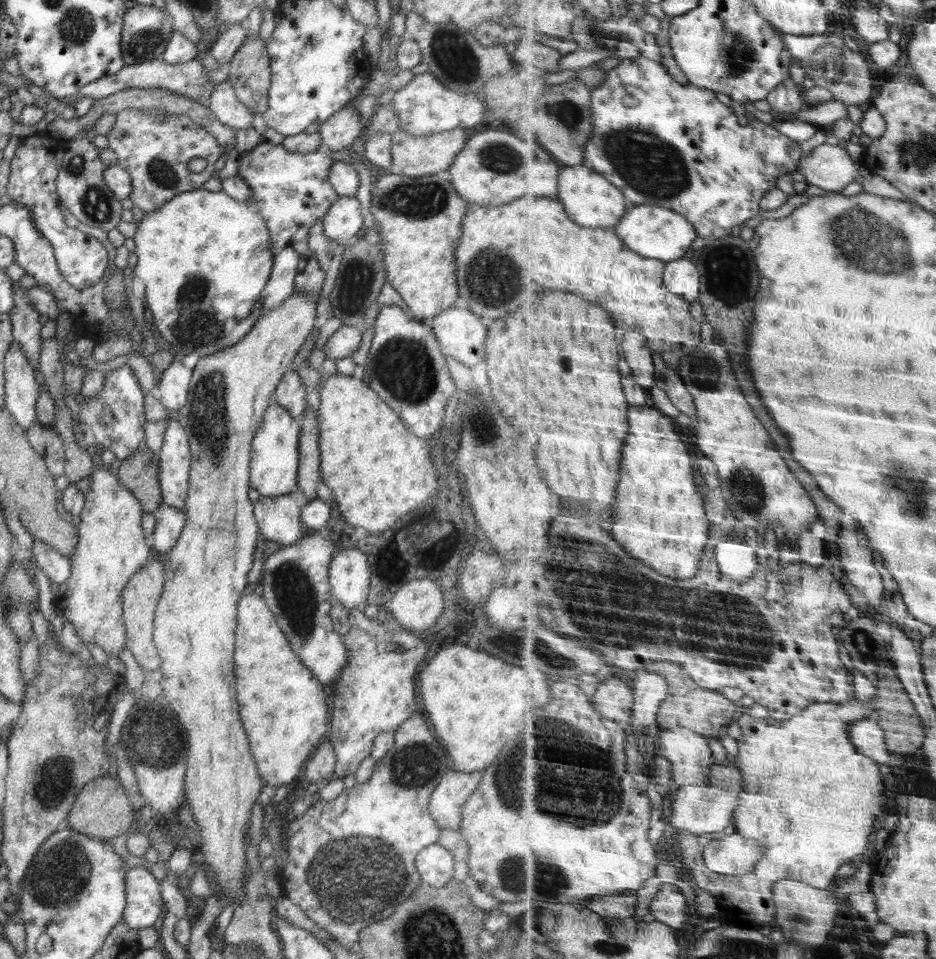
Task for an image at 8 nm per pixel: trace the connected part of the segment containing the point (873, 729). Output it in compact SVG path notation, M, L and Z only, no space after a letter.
M864 719L854 723L850 727L850 732L854 732L854 744L858 744L858 749L864 754L872 756L881 764L896 764L901 766L907 756L899 756L890 752L887 747L887 736L884 734L883 726L878 719Z

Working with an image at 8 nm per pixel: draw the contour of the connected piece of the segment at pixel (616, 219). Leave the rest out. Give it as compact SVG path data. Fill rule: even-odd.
M567 165L566 170L561 172L561 188L557 200L561 201L569 212L570 218L577 221L578 224L588 228L616 228L621 223L621 220L628 215L630 208L629 198L622 192L621 187L614 184L609 177L602 173L596 172L593 168L586 166Z

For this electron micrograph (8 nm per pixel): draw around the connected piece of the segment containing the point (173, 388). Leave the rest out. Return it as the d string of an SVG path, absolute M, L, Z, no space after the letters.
M179 358L172 361L161 373L156 395L167 410L177 411L186 406L192 375L193 370L184 367Z

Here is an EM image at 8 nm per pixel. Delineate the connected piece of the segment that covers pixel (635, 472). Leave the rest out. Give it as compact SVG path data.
M652 405L631 406L630 444L626 446L626 464L622 464L612 535L616 536L615 539L627 552L646 563L648 568L654 568L654 571L676 580L694 578L701 572L713 526L709 513L706 512L705 496L700 494L700 486L696 484L694 476L694 464L697 461L690 454L690 447L686 446L686 442L676 432L672 417Z

